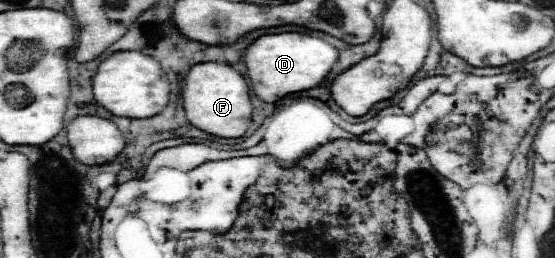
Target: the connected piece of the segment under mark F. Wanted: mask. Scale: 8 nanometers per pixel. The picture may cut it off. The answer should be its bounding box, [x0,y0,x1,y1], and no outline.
[182,63,252,137]

